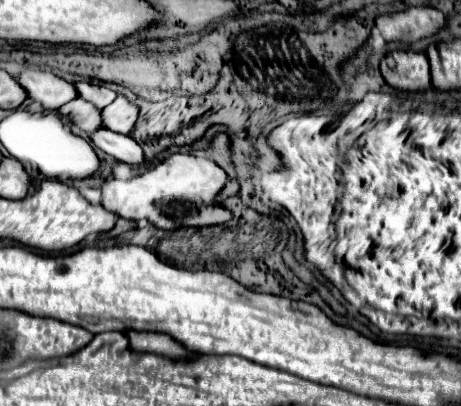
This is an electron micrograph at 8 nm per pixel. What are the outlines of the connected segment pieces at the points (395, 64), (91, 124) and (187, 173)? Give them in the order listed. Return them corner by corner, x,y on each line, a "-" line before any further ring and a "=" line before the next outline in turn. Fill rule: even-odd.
394,50
382,64
382,78
388,86
402,92
424,92
430,88
430,64
422,52
=
76,98
76,100
68,102
68,104
64,104
64,108
60,108
58,112
64,118
68,118
72,124
76,124
80,130
88,132
88,134
104,128
102,112
94,104
88,104
82,98
=
178,152
166,158
156,168
134,176
128,182
108,180
102,188
102,206
126,220
148,220
160,230
216,226
232,218
232,212
216,200
218,192
226,186
226,182
228,174
212,160

